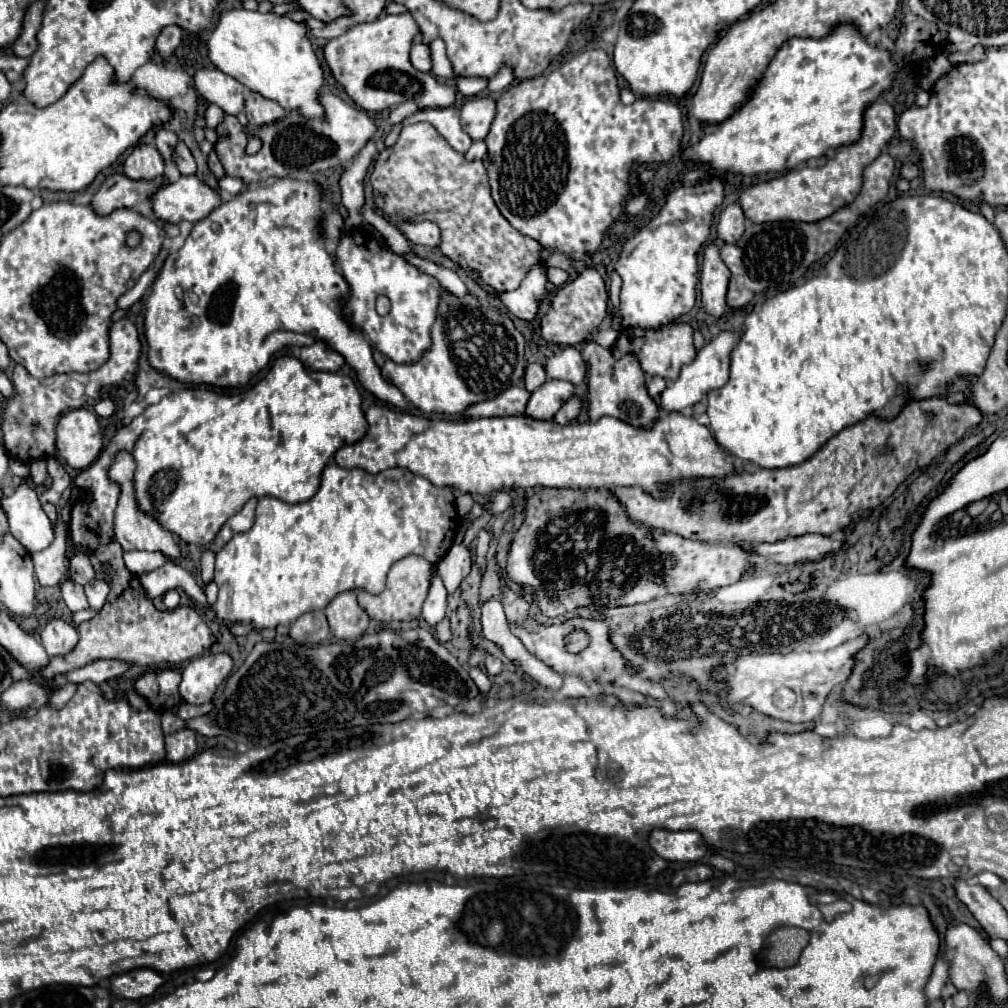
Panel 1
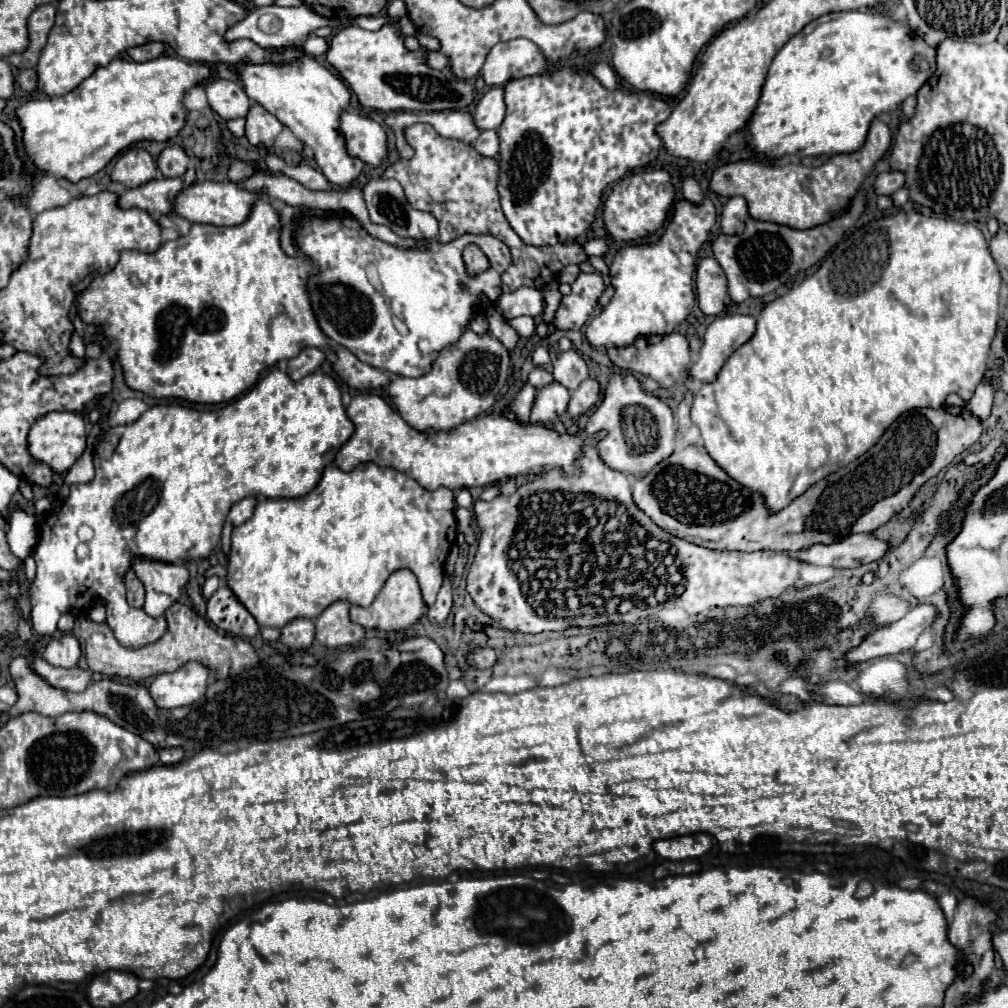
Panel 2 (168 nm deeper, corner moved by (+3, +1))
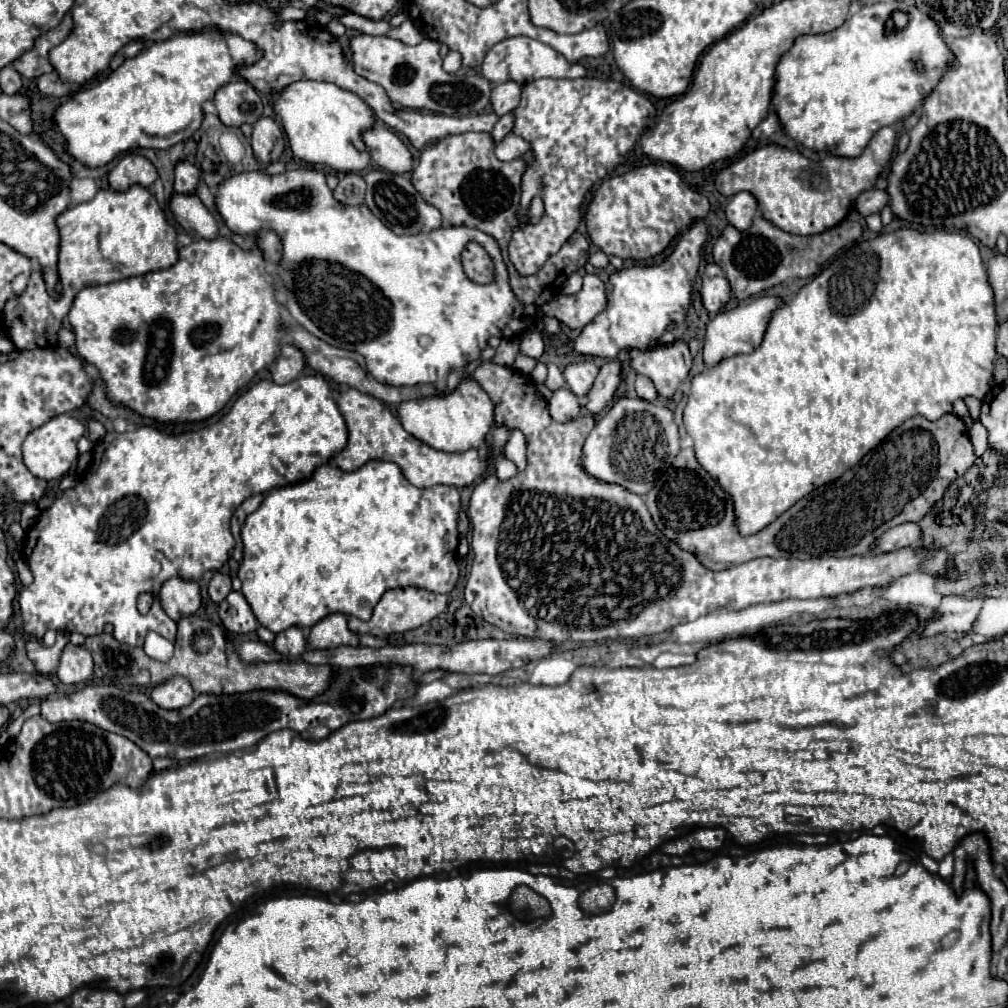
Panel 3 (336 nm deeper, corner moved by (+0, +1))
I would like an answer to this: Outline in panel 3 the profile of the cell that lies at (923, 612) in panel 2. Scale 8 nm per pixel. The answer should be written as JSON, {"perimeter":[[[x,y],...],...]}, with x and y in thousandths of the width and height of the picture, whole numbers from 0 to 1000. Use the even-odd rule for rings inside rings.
{"perimeter":[[[951,590],[936,592],[934,602],[930,604],[932,610],[920,618],[916,630],[924,632],[934,626],[949,626],[949,628],[963,626],[967,614],[973,608],[975,598],[977,598],[977,592],[967,592],[967,594],[957,594]]]}

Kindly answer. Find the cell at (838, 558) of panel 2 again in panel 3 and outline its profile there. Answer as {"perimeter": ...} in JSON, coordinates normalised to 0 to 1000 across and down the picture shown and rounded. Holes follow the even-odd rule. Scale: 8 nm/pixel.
{"perimeter":[[[894,519],[888,525],[882,525],[876,533],[872,533],[872,541],[868,541],[870,547],[888,547],[902,541],[914,539],[916,529],[910,519]]]}

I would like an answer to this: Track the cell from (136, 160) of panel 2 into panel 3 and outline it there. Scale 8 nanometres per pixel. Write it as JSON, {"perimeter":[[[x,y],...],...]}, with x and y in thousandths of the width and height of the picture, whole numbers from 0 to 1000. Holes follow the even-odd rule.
{"perimeter":[[[134,152],[124,154],[116,162],[116,166],[108,172],[108,184],[114,189],[124,189],[134,182],[148,186],[154,182],[154,178],[156,178],[156,168],[152,166],[152,162],[142,154]]]}

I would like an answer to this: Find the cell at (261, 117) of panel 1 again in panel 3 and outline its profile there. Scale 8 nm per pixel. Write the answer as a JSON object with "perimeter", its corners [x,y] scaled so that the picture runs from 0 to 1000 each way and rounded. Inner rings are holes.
{"perimeter":[[[259,116],[253,124],[251,124],[251,136],[249,136],[249,146],[253,156],[265,164],[269,162],[269,150],[275,142],[275,138],[281,134],[279,124],[269,118],[269,116]]]}

